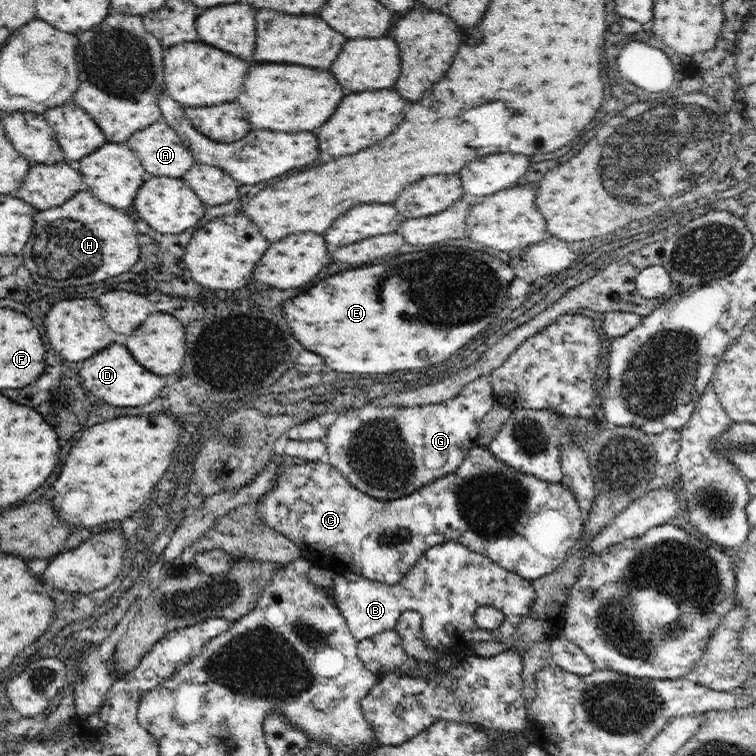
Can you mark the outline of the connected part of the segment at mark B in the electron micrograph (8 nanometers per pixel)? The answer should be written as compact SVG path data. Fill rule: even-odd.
M446 541L425 550L412 565L408 574L404 575L396 584L389 585L352 572L345 572L343 574L337 573L334 576L332 588L334 589L335 603L357 641L385 631L395 630L395 624L399 621L400 615L404 611L415 610L421 614L422 639L426 639L428 645L436 648L448 647L456 653L468 649L472 643L478 644L484 641L500 642L507 647L512 647L516 628L532 610L535 603L535 590L531 580L506 570L490 558L474 552L456 541ZM481 606L494 606L504 613L501 626L494 632L488 632L476 626L474 610L478 610Z

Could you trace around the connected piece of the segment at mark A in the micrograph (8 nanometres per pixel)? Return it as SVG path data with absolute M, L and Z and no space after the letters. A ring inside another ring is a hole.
M166 121L153 122L125 142L136 151L145 172L154 177L182 178L196 162L195 156Z

